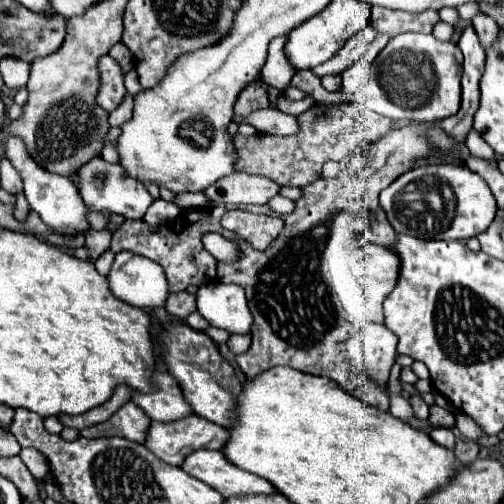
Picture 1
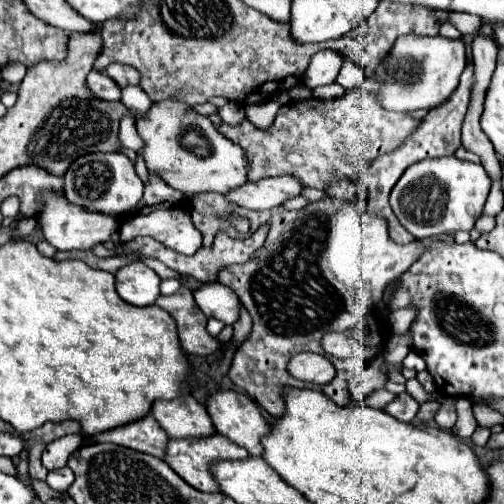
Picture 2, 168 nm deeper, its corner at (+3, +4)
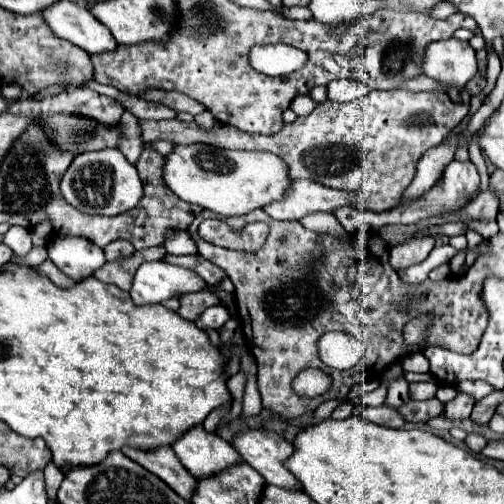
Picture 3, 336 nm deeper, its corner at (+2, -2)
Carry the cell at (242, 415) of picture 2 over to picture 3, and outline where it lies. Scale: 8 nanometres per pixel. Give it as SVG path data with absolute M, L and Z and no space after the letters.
M247 430L235 438L233 446L267 484L285 490L303 490L297 478L283 466L283 462L293 454L293 444L283 440L279 434L269 430Z

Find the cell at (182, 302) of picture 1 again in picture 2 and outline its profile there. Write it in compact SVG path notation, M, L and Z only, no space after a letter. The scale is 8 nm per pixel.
M182 286L172 296L160 296L156 300L156 306L164 308L176 320L178 336L186 352L206 356L220 348L220 342L206 332L206 316L196 306L190 288Z

